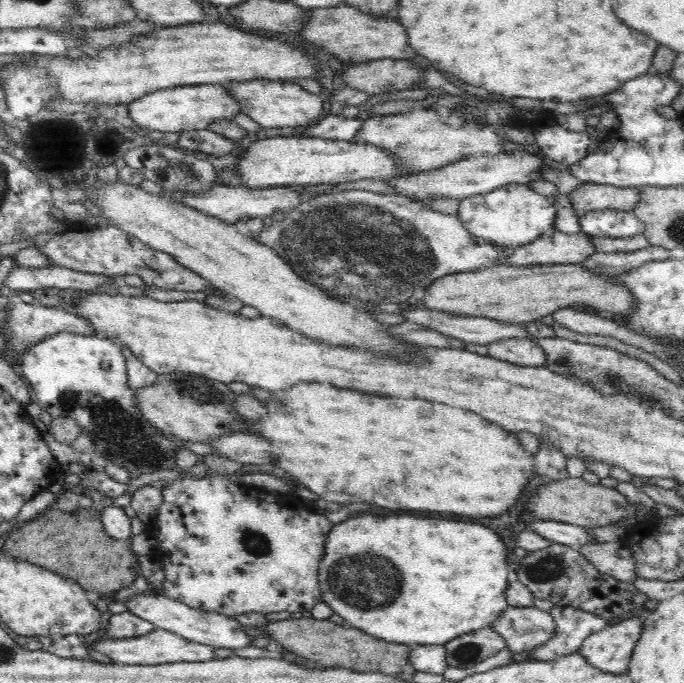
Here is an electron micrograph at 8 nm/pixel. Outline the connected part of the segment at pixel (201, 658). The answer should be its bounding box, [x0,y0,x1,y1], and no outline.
[95,628,216,664]

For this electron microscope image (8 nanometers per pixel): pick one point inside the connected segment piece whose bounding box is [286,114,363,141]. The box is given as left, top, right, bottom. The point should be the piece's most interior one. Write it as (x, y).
(332, 127)

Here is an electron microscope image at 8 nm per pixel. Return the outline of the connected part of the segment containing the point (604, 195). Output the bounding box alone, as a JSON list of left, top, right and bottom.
[569,184,639,219]

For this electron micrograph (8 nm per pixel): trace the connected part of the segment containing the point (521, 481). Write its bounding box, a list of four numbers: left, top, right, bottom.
[243,384,542,516]

